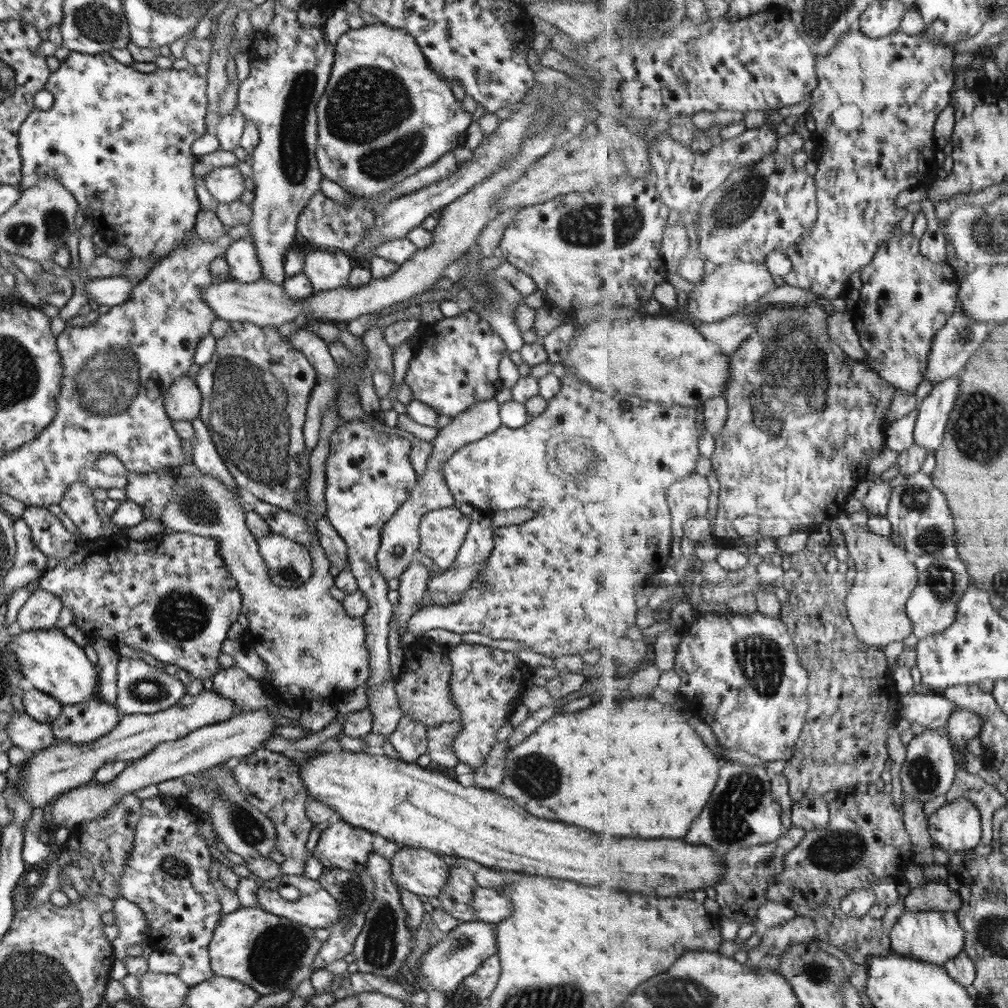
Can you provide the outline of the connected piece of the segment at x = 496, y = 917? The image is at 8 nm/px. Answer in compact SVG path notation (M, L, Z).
M477 887L471 902L473 921L489 923L493 926L511 915L511 901L498 889Z

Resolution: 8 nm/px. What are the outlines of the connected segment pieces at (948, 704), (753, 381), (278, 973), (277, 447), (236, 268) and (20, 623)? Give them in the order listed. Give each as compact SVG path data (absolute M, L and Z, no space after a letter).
M934 691L929 695L902 695L898 705L903 718L910 723L921 724L927 729L947 727L956 709L955 702L949 700L945 694L937 694Z
M807 304L800 309L774 309L766 310L760 314L758 329L743 342L742 347L732 355L732 367L725 398L728 399L728 419L721 435L716 437L716 450L713 454L712 466L720 485L719 504L713 528L717 529L715 538L733 538L737 530L734 520L747 515L759 515L759 534L763 538L779 538L793 532L805 531L809 534L818 524L825 524L825 520L832 520L845 513L847 500L855 492L857 484L867 478L867 468L873 458L879 456L886 448L888 426L885 425L885 414L891 408L895 398L894 384L885 380L871 366L861 366L853 357L850 357L838 344L831 340L828 333L829 312L823 310L819 304Z
M244 907L222 916L213 929L208 944L210 968L214 976L237 980L260 995L275 994L283 990L295 991L300 982L310 978L311 966L321 947L315 940L313 929L291 920L267 914L257 907Z
M231 322L225 336L216 339L214 344L213 356L205 363L200 365L200 369L194 379L196 387L199 389L201 395L200 409L198 417L202 420L202 424L207 428L209 432L210 440L213 442L217 454L221 459L221 462L227 468L231 477L235 480L235 484L241 489L246 497L252 499L259 499L267 504L279 507L288 512L294 514L303 515L303 518L307 513L311 512L311 504L308 504L308 500L303 498L303 468L299 466L299 456L303 454L305 450L303 440L303 424L305 420L305 407L309 400L309 395L313 386L317 383L318 377L314 368L308 363L308 360L298 351L295 350L287 341L283 339L276 327L273 326L255 326L249 322Z
M231 242L225 250L224 261L233 280L240 283L250 283L262 276L262 268L251 242Z
M43 589L31 592L19 608L14 628L18 630L49 630L56 628L57 615L62 602Z

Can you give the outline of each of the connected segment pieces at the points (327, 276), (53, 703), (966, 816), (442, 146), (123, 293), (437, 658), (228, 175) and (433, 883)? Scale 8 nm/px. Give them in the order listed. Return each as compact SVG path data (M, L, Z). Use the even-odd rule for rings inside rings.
M314 248L304 255L302 273L314 293L346 286L353 265L353 260L338 250Z
M31 687L19 695L22 698L25 715L37 722L51 723L60 714L63 704L36 688Z
M965 797L945 803L928 816L930 835L947 852L969 851L981 844L982 814Z
M380 22L368 26L363 25L357 30L348 29L336 40L330 75L316 105L317 136L314 154L316 163L322 178L338 184L348 196L377 196L378 194L385 194L390 191L391 186L395 186L398 182L405 180L418 170L429 166L440 156L445 155L447 151L461 144L467 126L471 124L476 115L477 112L469 114L463 111L461 102L456 101L453 97L451 83L446 82L438 72L433 72L428 67L427 61L423 58L417 44L415 44L415 39L411 35L407 35L407 32L384 26Z
M123 277L95 278L85 285L84 291L89 301L95 301L97 306L105 304L109 307L123 304L134 287L130 280Z
M419 635L407 648L413 649L413 660L409 660L406 671L400 673L394 681L397 704L411 720L423 726L436 727L444 723L459 721L460 710L455 706L449 694L450 660L447 649L439 646L428 637Z
M220 166L202 177L207 192L221 204L238 200L244 189L244 179L236 166Z
M397 848L390 860L391 878L417 896L437 897L450 869L441 858L424 848Z

